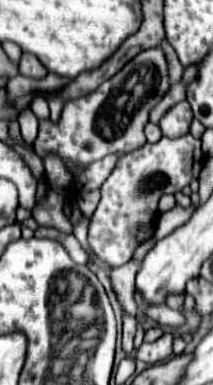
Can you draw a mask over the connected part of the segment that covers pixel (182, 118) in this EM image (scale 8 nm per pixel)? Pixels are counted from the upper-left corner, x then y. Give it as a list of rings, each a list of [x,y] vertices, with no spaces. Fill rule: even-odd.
[[[180,101],[180,103],[176,103],[174,107],[170,107],[170,109],[164,113],[164,117],[160,119],[158,127],[160,127],[162,135],[166,135],[166,137],[176,137],[176,135],[188,133],[190,121],[192,121],[192,109],[188,107],[186,101]]]

